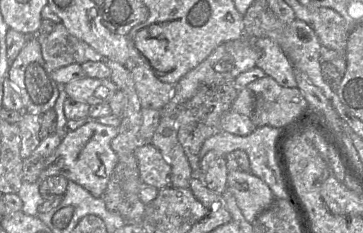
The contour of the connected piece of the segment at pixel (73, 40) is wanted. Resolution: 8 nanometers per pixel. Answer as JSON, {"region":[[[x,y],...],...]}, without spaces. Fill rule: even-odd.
{"region":[[[42,19],[36,38],[47,67],[54,71],[70,64],[103,61],[102,55],[84,41],[73,36],[60,23]]]}

